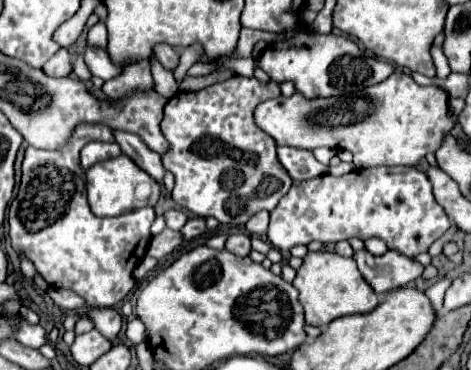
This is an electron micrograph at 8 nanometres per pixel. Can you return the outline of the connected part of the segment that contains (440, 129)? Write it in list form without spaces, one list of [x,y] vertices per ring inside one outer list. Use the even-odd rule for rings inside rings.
[[[394,72],[384,82],[350,96],[306,100],[300,94],[294,94],[290,98],[270,98],[256,106],[254,122],[262,132],[272,136],[278,146],[294,146],[304,150],[326,146],[332,150],[350,150],[354,154],[356,168],[416,166],[428,152],[436,152],[440,148],[444,134],[448,134],[454,126],[454,120],[448,116],[448,96],[440,88],[418,86],[404,72]]]

